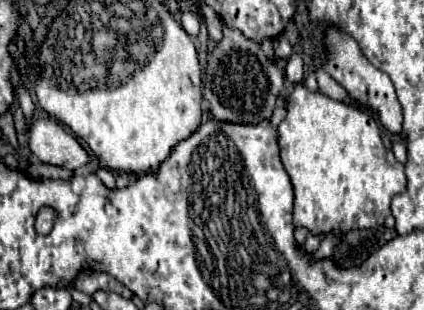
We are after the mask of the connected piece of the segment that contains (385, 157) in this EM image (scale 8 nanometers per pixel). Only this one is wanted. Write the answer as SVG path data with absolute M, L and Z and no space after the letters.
M298 84L294 88L294 92L290 94L288 114L282 120L282 124L278 126L278 148L280 148L282 164L284 164L290 180L292 180L292 186L294 186L294 226L296 228L306 228L310 234L320 236L320 238L324 238L328 232L350 232L350 230L362 230L362 228L378 228L378 226L382 226L384 220L390 216L390 200L392 200L394 192L400 194L400 192L406 190L404 164L400 164L392 156L392 152L384 148L382 138L380 138L380 126L378 126L376 118L370 112L366 112L366 110L360 110L360 108L356 108L352 104L344 104L344 102L338 102L338 100L332 100L332 98L328 98L322 92L310 92L302 84Z

